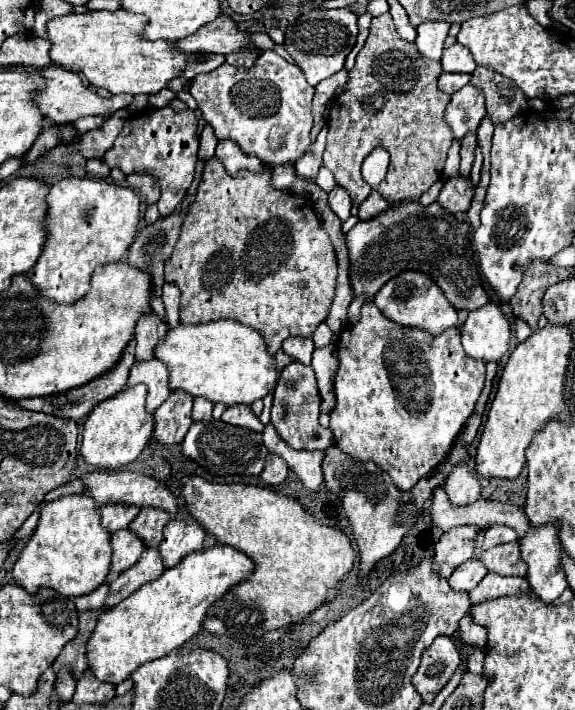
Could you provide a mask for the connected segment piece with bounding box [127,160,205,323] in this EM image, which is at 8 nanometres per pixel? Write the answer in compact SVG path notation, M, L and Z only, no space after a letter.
M197 160L195 180L193 180L189 190L187 191L187 198L183 200L183 204L179 204L179 206L177 206L177 210L175 210L171 216L167 216L167 218L159 218L155 224L145 226L145 228L137 234L135 242L133 242L133 244L131 244L131 248L129 248L129 256L127 256L127 262L129 262L131 266L135 266L135 268L143 268L145 272L151 272L151 276L153 276L153 294L155 294L155 296L151 298L151 308L153 308L154 312L165 323L167 323L167 319L165 316L163 300L161 298L163 287L163 266L165 266L165 260L171 256L173 246L175 246L175 244L177 244L177 240L179 240L181 224L183 224L183 220L185 220L187 206L189 206L189 204L193 202L193 198L195 198L197 186L199 186L199 182L201 182L201 172L203 172L203 168L205 168L205 160Z

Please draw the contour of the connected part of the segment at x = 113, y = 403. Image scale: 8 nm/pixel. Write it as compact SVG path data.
M137 384L117 392L115 396L103 400L91 410L85 422L81 444L81 456L85 458L85 462L105 470L117 470L139 458L139 454L143 452L153 434L155 424L153 414L149 414L145 408L145 398L147 398L145 384Z

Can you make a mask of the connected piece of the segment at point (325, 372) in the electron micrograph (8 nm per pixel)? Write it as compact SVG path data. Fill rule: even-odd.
M331 346L317 348L313 352L313 370L317 374L317 384L321 392L321 412L331 412L335 406L335 392L333 392L333 376L337 372L337 354Z

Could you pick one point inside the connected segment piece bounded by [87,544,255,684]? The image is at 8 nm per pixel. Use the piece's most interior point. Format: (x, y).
(160, 617)

